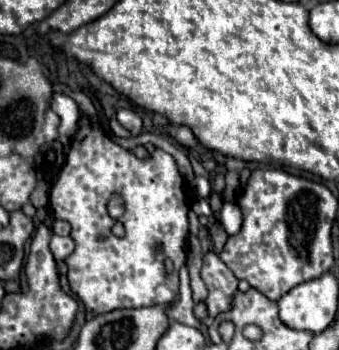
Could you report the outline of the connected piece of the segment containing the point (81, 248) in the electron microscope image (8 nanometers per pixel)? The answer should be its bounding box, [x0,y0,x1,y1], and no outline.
[51,111,189,315]

